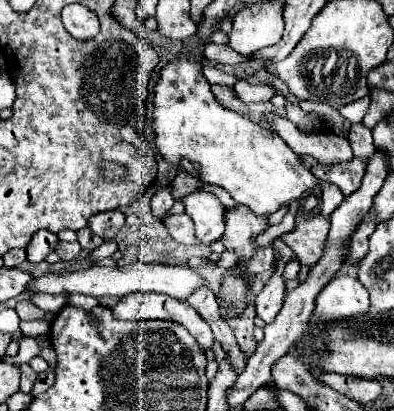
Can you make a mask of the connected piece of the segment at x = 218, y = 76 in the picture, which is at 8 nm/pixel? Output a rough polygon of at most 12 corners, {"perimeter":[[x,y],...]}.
{"perimeter":[[204,66],[204,76],[210,84],[236,82],[226,70]]}

